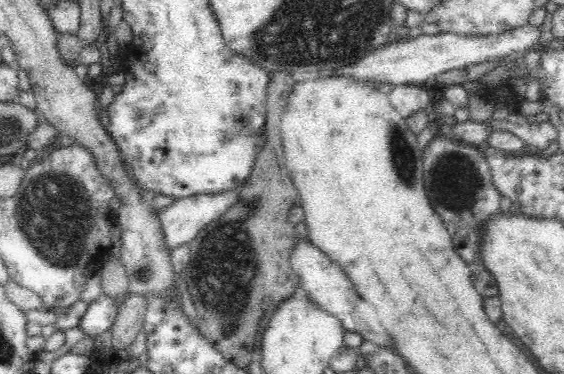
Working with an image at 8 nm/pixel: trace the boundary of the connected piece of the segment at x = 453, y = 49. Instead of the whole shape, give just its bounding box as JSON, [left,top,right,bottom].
[325,21,541,86]

